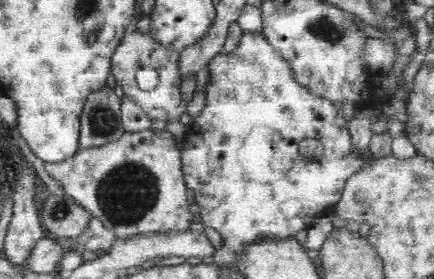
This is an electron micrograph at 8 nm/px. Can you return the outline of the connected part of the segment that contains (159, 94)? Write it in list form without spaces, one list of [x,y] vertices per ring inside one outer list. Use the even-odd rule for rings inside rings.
[[[134,31],[124,35],[120,46],[112,56],[111,73],[122,86],[123,95],[132,99],[151,121],[154,119],[166,123],[179,121],[180,116],[187,111],[186,101],[182,99],[180,93],[180,83],[183,80],[180,72],[180,54],[180,51],[167,49],[150,32]],[[147,67],[154,67],[158,71],[157,86],[149,91],[141,90],[136,82],[136,71]]]

